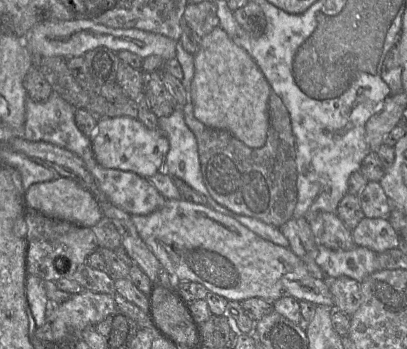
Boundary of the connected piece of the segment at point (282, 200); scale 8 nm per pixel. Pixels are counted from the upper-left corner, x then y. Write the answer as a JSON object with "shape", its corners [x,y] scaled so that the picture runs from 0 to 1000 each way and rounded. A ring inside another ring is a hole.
{"shape":[[[671,261],[663,269],[661,289],[658,289],[658,324],[661,324],[661,367],[656,381],[656,395],[651,413],[639,424],[614,424],[604,418],[597,407],[592,407],[587,398],[582,398],[572,384],[555,372],[543,370],[526,370],[516,367],[506,358],[501,358],[496,350],[491,350],[479,332],[474,318],[474,298],[464,278],[462,264],[462,287],[447,304],[447,318],[452,330],[455,350],[464,370],[477,381],[484,404],[486,418],[486,441],[489,441],[489,458],[491,458],[491,476],[494,476],[494,493],[501,527],[506,539],[511,542],[511,550],[521,562],[521,567],[538,582],[541,587],[555,593],[558,599],[568,602],[575,610],[582,610],[587,616],[602,616],[609,622],[629,625],[639,633],[646,633],[649,639],[656,639],[661,645],[668,645],[673,650],[688,653],[698,639],[703,639],[710,628],[715,628],[720,619],[720,605],[725,599],[727,582],[730,582],[730,481],[727,481],[727,404],[725,390],[717,375],[715,364],[715,338],[708,312],[703,309],[698,292]]]}

